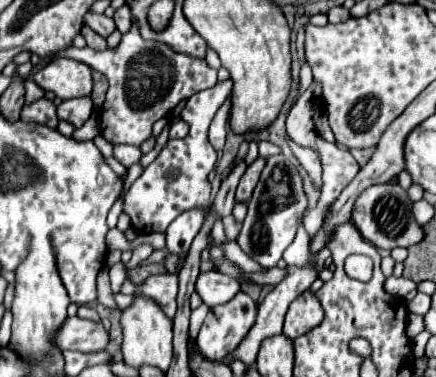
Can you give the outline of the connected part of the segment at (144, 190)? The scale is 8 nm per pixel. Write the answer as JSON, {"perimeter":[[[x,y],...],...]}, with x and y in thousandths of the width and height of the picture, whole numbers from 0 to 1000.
{"perimeter":[[[525,210],[502,215],[493,231],[475,241],[456,241],[429,263],[424,289],[415,294],[415,316],[433,326],[433,353],[424,369],[388,369],[369,395],[360,422],[314,469],[300,501],[287,512],[282,560],[300,576],[300,602],[319,618],[378,618],[388,592],[433,554],[461,554],[470,570],[484,560],[484,485],[479,459],[493,448],[498,406],[475,369],[475,342],[498,300],[498,289],[516,273],[521,252],[530,252],[534,220]]]}

